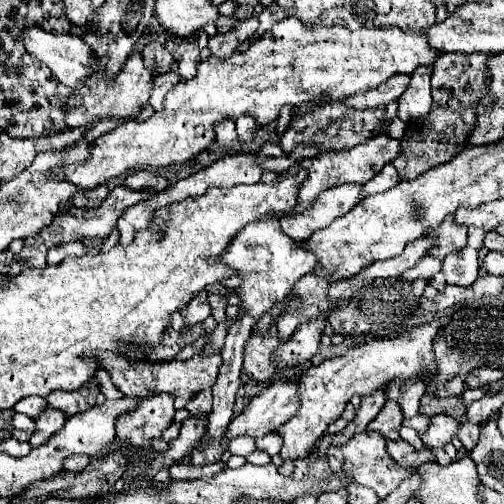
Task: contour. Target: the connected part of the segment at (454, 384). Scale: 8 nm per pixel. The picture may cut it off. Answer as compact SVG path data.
M461 376L453 378L443 390L439 390L439 398L449 398L449 396L461 396L465 392L465 386L463 386L463 380Z

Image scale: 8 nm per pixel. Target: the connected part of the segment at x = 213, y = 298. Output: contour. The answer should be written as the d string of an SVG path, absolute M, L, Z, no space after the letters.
M209 294L209 304L211 304L211 314L217 322L225 320L225 308L227 308L227 298L219 294Z

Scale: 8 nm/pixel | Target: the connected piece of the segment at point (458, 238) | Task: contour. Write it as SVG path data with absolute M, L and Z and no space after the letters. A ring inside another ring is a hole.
M447 216L437 230L431 230L429 236L435 236L435 246L431 248L431 256L445 258L449 252L461 250L467 244L467 230L463 226L455 226L455 218Z

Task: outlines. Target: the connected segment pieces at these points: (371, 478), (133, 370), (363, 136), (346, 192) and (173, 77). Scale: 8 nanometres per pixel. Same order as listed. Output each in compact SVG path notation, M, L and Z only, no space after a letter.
M361 432L361 434L355 434L343 446L329 446L327 460L329 460L331 470L341 470L343 462L351 462L353 468L349 474L355 478L355 482L361 486L373 488L381 500L387 498L399 486L399 482L413 472L413 468L403 468L389 456L387 446L385 446L385 438L381 434L375 434L375 432Z
M99 350L91 356L97 356L101 366L111 374L113 384L125 394L125 396L139 396L139 398L149 398L155 394L173 394L175 396L175 408L181 410L185 404L199 394L205 388L213 388L219 376L221 368L221 354L213 356L193 356L189 360L171 360L171 362L161 362L161 364L145 364L145 362L127 362L123 354Z
M327 102L323 106L315 106L311 112L303 114L303 116L295 116L287 128L287 132L283 134L281 140L281 148L283 152L291 152L299 142L311 142L311 144L319 144L323 150L343 150L343 148L351 148L357 144L363 144L367 138L371 138L379 124L383 122L383 106L377 106L375 110L351 110L351 106L347 104L337 104L337 102Z
M343 184L321 192L305 212L279 220L283 232L295 238L295 242L307 240L315 230L329 226L339 216L347 214L361 198L361 190L363 184Z
M169 70L167 74L163 76L157 76L155 82L153 82L153 92L151 92L151 98L149 98L149 104L159 110L163 106L163 98L165 98L165 92L169 92L177 82L181 80L179 72L177 70Z

